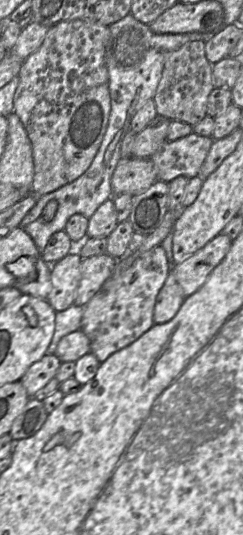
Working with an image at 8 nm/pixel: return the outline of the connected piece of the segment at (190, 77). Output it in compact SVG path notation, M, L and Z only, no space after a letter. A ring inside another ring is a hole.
M192 41L169 55L154 96L158 115L191 126L195 126L207 116L208 97L215 86L213 65L206 57L205 44L203 41Z

